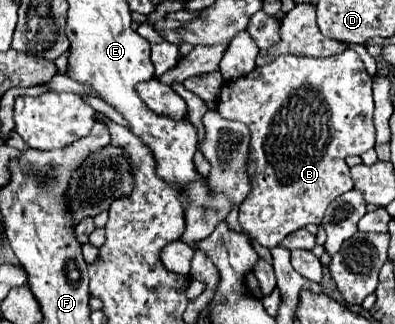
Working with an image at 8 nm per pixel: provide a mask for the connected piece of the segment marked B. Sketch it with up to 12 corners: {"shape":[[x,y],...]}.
{"shape":[[353,49],[223,83],[251,129],[243,233],[273,249],[375,147]]}

